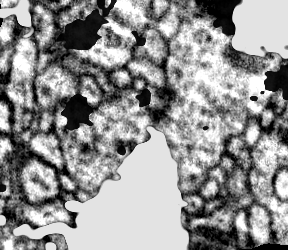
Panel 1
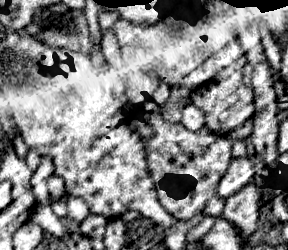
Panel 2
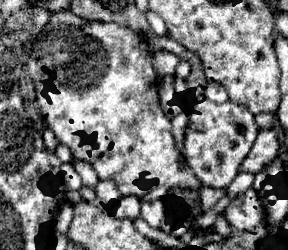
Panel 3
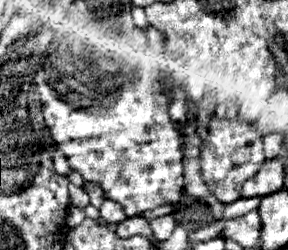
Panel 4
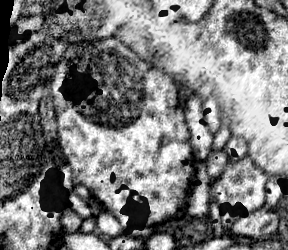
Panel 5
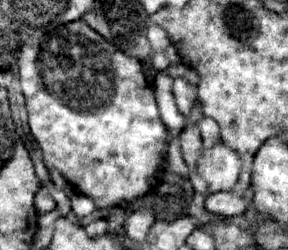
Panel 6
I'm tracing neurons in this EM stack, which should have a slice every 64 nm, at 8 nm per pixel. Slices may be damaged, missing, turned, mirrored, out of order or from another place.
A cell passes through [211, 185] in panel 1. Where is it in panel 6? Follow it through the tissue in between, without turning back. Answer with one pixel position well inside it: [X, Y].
[82, 205]

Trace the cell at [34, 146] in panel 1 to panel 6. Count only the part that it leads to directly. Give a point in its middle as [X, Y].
[226, 203]

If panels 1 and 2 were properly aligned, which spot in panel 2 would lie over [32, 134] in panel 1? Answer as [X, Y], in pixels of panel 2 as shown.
[253, 152]

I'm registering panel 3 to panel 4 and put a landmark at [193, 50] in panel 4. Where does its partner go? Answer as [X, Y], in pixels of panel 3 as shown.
[203, 38]

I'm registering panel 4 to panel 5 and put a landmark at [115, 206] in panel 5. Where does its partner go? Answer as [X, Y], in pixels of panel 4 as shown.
[116, 193]

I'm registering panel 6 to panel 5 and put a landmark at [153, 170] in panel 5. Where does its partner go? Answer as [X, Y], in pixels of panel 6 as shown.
[125, 150]

